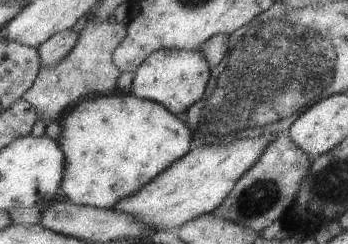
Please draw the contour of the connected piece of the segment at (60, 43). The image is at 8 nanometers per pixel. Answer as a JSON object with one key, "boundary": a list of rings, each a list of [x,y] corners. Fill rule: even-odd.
{"boundary":[[[71,28],[52,35],[38,45],[37,51],[40,57],[41,68],[50,68],[57,65],[62,59],[65,59],[72,47],[77,43],[78,29]]]}

